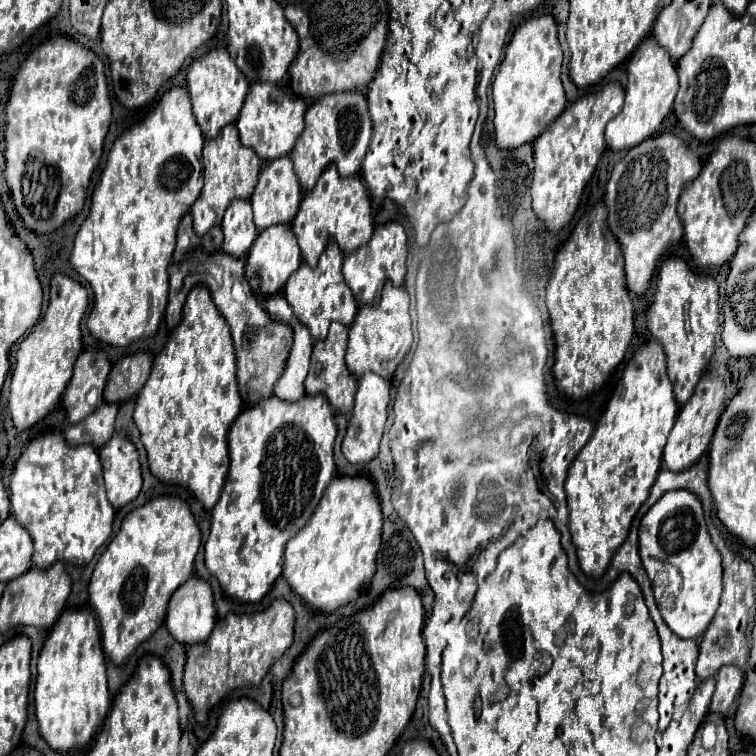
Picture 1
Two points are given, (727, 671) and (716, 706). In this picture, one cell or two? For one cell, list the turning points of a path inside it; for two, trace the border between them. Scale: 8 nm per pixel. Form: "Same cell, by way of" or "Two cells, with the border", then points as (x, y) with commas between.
Same cell, by way of (722, 674), (717, 697)

